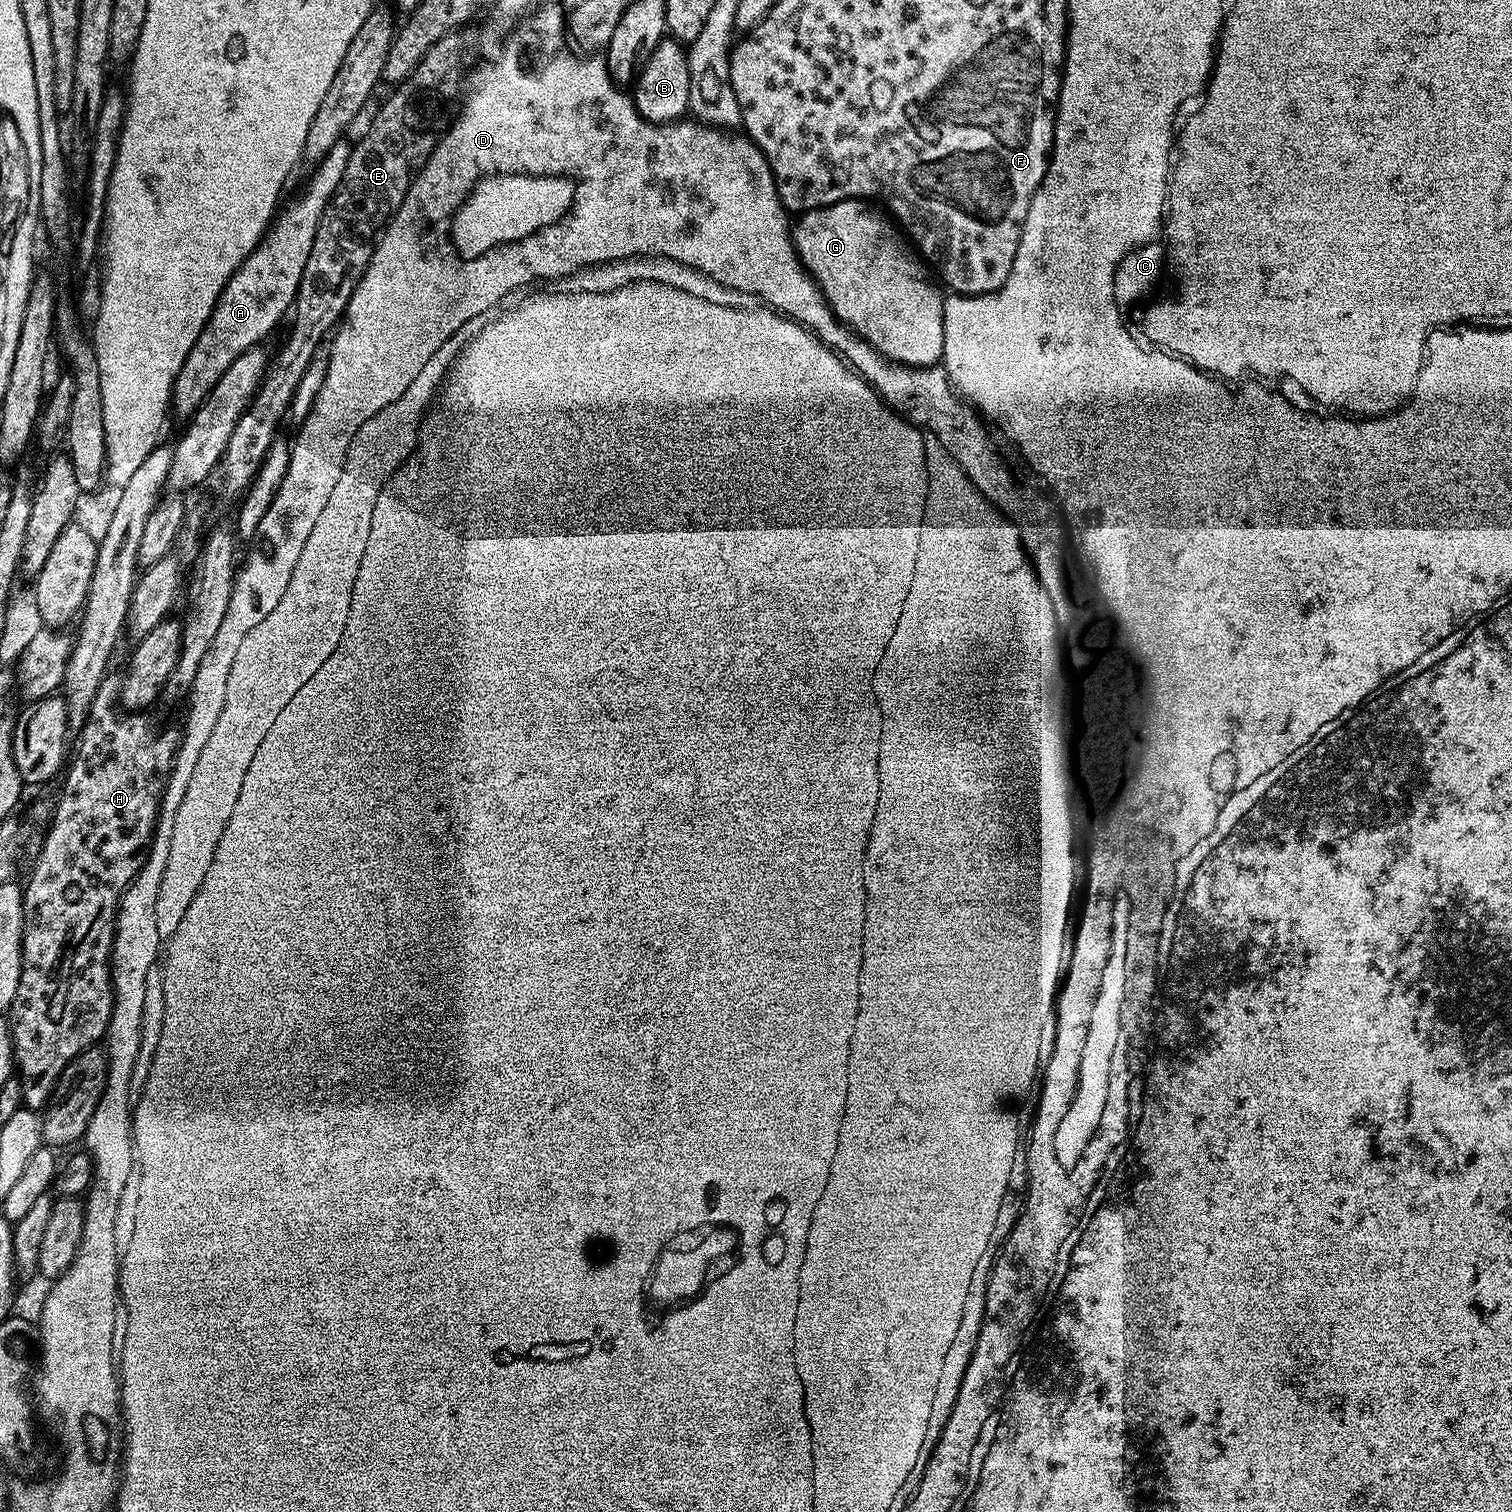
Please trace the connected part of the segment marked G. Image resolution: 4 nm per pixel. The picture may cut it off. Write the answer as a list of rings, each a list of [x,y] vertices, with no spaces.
[[[843,200],[803,213],[797,219],[800,221],[797,224],[795,221],[790,228],[796,258],[819,286],[837,321],[865,340],[879,356],[908,368],[939,365],[944,358],[945,293],[936,289],[937,281],[906,239],[905,233],[883,211],[875,210],[880,211],[862,200]]]

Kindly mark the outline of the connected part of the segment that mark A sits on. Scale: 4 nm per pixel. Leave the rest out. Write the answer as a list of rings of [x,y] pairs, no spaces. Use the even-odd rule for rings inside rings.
[[[343,139],[330,146],[330,154],[323,156],[320,163],[311,169],[312,177],[304,193],[273,219],[260,243],[226,282],[202,334],[198,334],[194,346],[190,346],[190,354],[186,354],[186,362],[182,362],[182,370],[178,370],[174,378],[170,412],[181,422],[191,420],[192,415],[204,405],[218,378],[226,374],[230,362],[234,362],[238,354],[267,341],[276,323],[283,316],[285,319],[295,305],[302,270],[306,270],[306,258],[310,258],[314,234],[318,234],[318,222],[322,222],[322,214],[330,198],[334,198],[334,190],[338,190],[338,182],[342,182],[342,174],[346,174],[346,162],[352,153],[348,143],[347,139]]]

